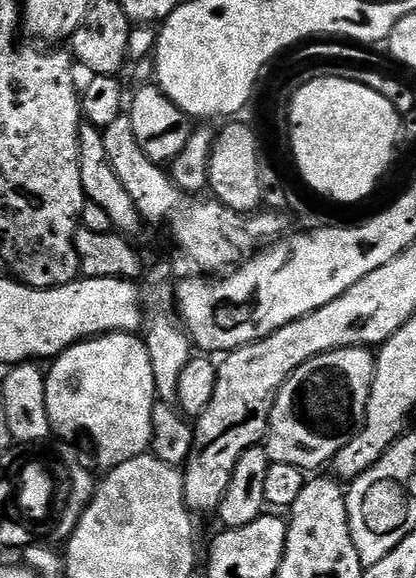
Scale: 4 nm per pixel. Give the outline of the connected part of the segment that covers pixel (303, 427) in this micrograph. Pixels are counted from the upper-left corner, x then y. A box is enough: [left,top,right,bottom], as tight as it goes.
[265,345,375,471]

